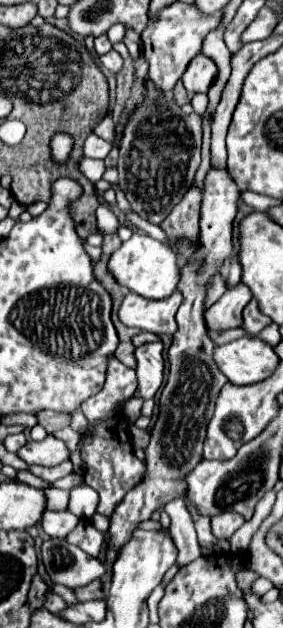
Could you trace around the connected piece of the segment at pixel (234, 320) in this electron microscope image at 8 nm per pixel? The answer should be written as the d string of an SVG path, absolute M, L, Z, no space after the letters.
M238 283L236 287L228 289L228 293L224 293L224 297L220 297L204 313L208 331L220 333L224 329L242 327L242 311L244 311L244 305L248 305L250 299L252 299L252 291L244 283Z

